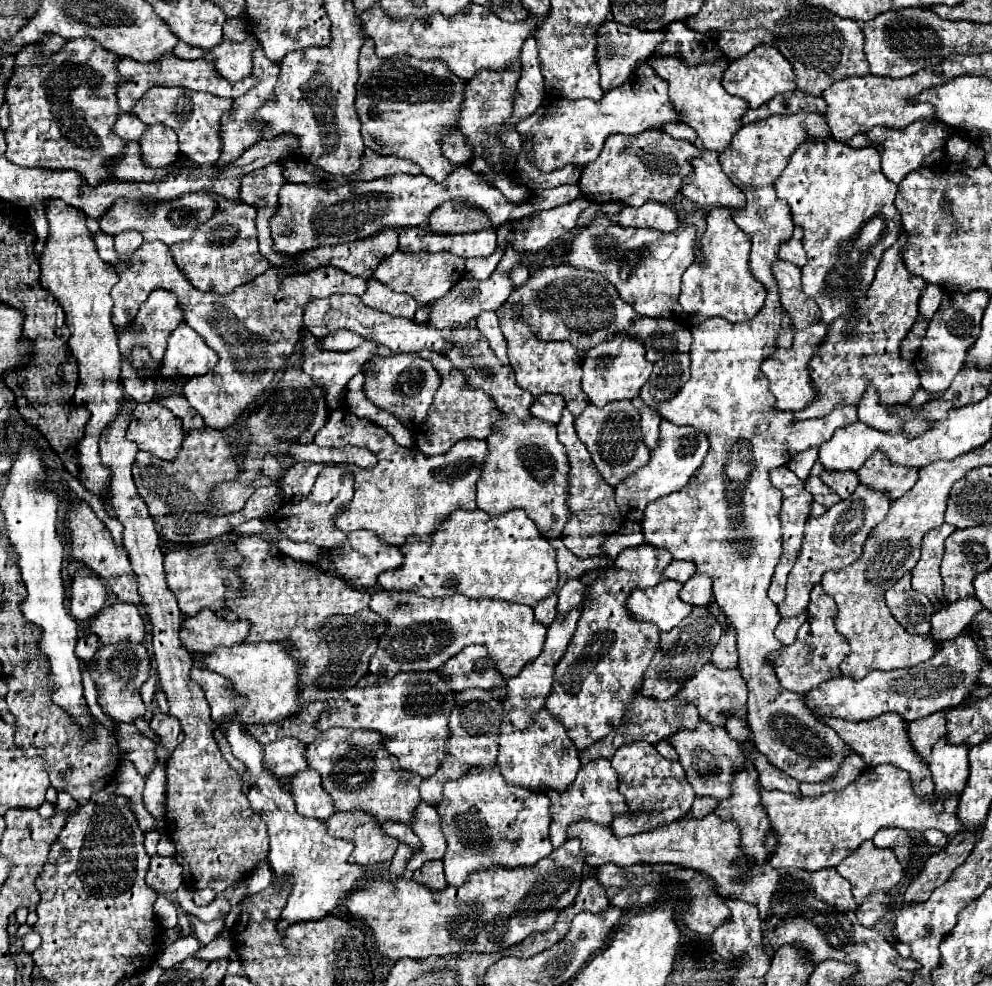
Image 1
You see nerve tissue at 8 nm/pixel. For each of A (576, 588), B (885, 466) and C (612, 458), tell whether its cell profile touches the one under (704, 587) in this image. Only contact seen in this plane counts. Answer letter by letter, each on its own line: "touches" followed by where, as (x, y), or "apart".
A: apart
B: apart
C: apart

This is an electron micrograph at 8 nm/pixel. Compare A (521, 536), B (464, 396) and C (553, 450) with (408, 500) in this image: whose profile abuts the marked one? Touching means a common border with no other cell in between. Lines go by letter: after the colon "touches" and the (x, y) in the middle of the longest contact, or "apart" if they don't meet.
A: touches (438, 525)
B: touches (450, 448)
C: touches (480, 474)

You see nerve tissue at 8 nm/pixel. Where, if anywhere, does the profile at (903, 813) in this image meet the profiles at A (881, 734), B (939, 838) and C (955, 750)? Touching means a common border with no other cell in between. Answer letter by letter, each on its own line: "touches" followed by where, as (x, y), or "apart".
A: touches (906, 771)
B: touches (937, 829)
C: touches (945, 795)

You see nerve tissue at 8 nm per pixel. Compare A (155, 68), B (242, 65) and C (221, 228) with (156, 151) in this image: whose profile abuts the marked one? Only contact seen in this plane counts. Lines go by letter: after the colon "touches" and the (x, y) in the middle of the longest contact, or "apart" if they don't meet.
A: apart
B: apart
C: apart

